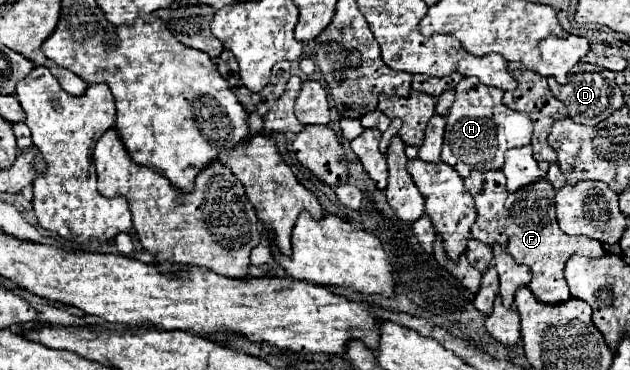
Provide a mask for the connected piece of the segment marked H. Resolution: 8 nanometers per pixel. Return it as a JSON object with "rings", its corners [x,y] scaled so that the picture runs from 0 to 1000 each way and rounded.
{"rings":[[[735,208],[722,235],[722,273],[710,311],[700,435],[716,446],[732,478],[741,478],[751,457],[795,457],[805,403],[827,397],[843,381],[846,327],[833,316],[833,305],[802,289],[795,262],[795,241],[767,230],[757,208]]]}

